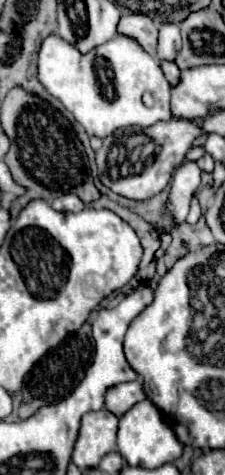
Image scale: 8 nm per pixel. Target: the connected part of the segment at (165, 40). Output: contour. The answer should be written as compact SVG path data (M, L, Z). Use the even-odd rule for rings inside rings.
M164 23L160 25L160 35L158 35L158 59L174 61L176 53L180 51L180 35L178 35L178 25L174 23Z

